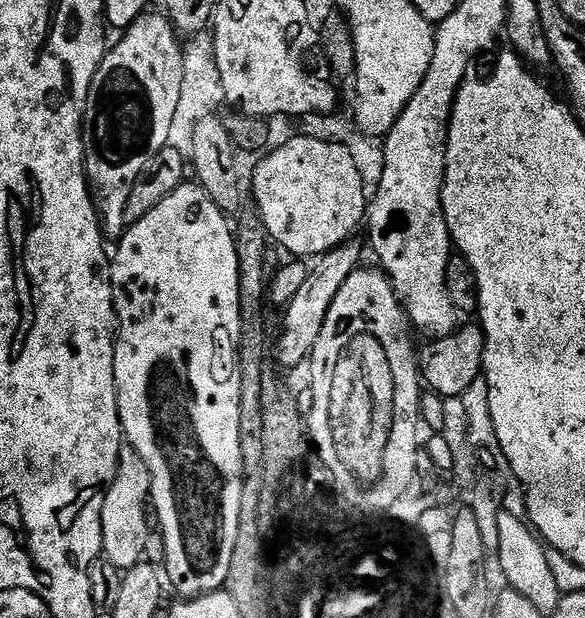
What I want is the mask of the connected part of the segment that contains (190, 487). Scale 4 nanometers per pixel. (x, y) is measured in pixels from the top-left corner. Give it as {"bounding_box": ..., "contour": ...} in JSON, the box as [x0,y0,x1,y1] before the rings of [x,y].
{"bounding_box":[112,184,245,599],"contour":[[[182,184],[174,192],[170,192],[170,196],[166,196],[161,202],[148,212],[146,216],[142,216],[142,220],[131,223],[124,237],[118,242],[120,251],[115,251],[114,265],[112,267],[112,286],[116,290],[116,309],[118,311],[118,337],[116,339],[116,391],[120,393],[120,422],[124,425],[124,437],[127,445],[143,459],[148,466],[148,470],[152,474],[152,493],[150,495],[151,505],[160,513],[160,526],[164,529],[164,541],[162,547],[165,551],[166,569],[168,571],[168,581],[171,589],[177,590],[180,596],[185,599],[200,598],[204,594],[214,594],[225,589],[224,586],[228,582],[228,578],[233,577],[231,564],[233,563],[235,545],[238,541],[239,526],[237,521],[242,513],[242,490],[244,486],[244,462],[243,462],[243,446],[242,446],[242,432],[240,425],[242,424],[242,392],[243,392],[243,373],[240,370],[240,352],[239,345],[241,339],[244,337],[245,322],[243,320],[243,310],[240,307],[240,262],[239,252],[237,250],[237,235],[228,227],[229,219],[225,213],[220,210],[218,204],[209,196],[207,191],[200,184],[188,186],[189,184]]]}

